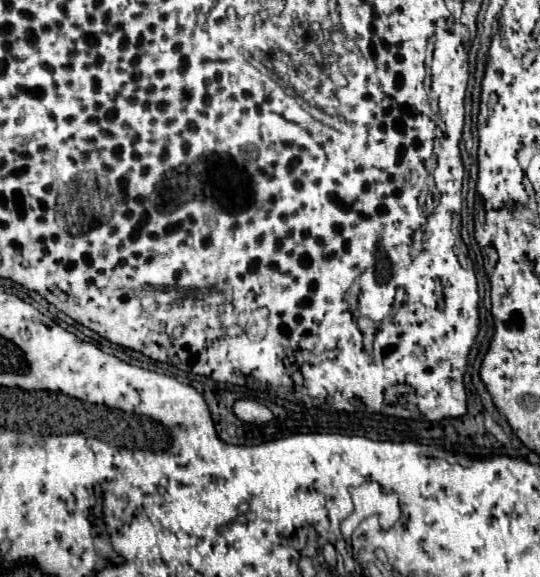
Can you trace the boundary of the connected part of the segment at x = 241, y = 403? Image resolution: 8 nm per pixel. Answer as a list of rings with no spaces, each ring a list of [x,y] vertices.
[[[237,400],[235,406],[235,416],[243,422],[253,422],[253,424],[265,424],[273,418],[271,410],[259,402],[253,402],[253,400]]]

